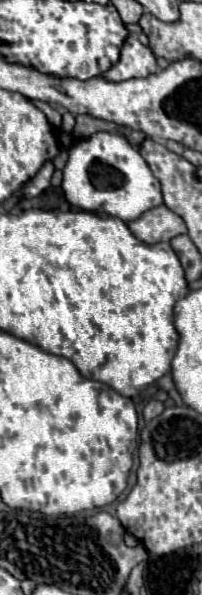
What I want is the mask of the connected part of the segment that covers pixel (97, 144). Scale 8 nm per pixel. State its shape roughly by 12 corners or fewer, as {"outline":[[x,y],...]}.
{"outline":[[118,133],[78,139],[66,199],[126,223],[162,205],[158,179]]}

